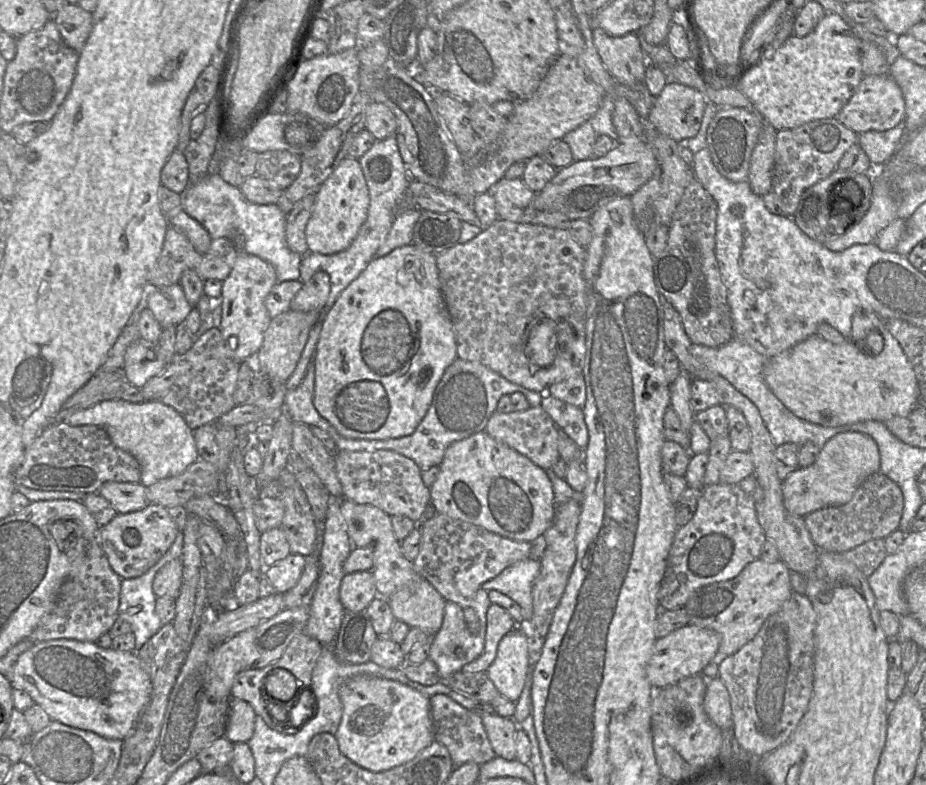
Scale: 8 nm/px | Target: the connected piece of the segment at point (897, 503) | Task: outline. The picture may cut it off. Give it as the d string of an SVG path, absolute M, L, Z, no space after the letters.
M878 471L861 483L848 503L811 512L804 517L804 522L819 550L844 553L872 539L885 539L897 530L903 507L901 488Z

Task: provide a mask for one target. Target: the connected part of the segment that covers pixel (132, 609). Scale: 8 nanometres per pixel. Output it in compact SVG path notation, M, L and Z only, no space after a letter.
M179 531L175 541L171 545L167 553L146 573L136 578L122 579L118 618L130 623L132 627L132 632L135 635L136 639L136 645L134 650L136 654L139 649L163 626L159 616L156 613L157 596L153 591L152 585L157 573L164 565L174 559L181 558L183 543L184 533L183 531Z

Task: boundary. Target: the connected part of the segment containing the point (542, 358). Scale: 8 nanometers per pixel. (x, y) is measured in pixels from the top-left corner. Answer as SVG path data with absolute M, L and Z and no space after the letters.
M542 318L531 328L525 353L539 367L547 367L554 361L557 354L557 335L555 322Z

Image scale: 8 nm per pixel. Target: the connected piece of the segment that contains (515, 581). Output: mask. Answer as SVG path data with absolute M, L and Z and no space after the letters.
M527 558L505 568L499 575L484 582L481 588L497 590L514 600L527 624L533 615L532 587L539 571L540 561Z

